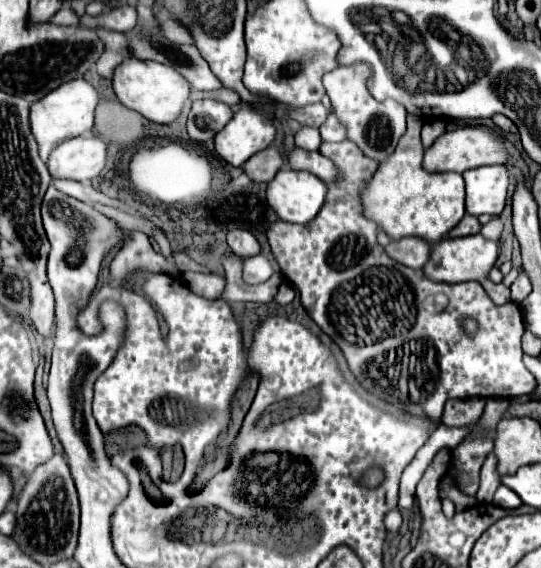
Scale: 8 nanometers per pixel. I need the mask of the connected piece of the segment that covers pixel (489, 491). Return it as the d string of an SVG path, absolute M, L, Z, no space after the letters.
M493 454L487 456L487 460L483 462L483 468L481 468L481 486L479 486L479 492L477 492L477 500L479 502L491 502L493 500L493 494L495 490L501 486L501 476L497 474L495 470L497 466L497 460Z

